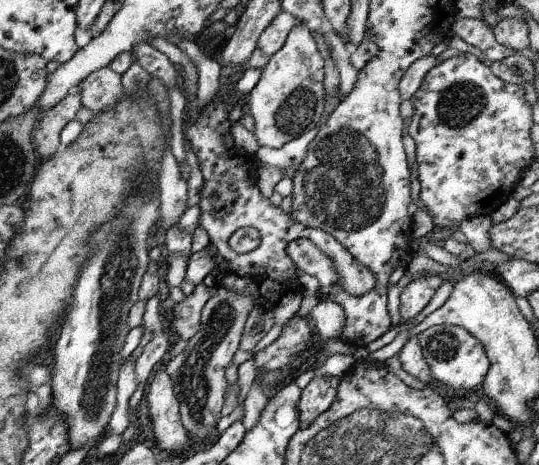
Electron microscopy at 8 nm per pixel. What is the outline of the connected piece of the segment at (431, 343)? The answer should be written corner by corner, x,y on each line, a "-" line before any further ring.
435,325
420,332
418,337
423,356
437,382
443,382
447,388
458,392
473,390
483,384
490,362
483,344
465,328
457,325

